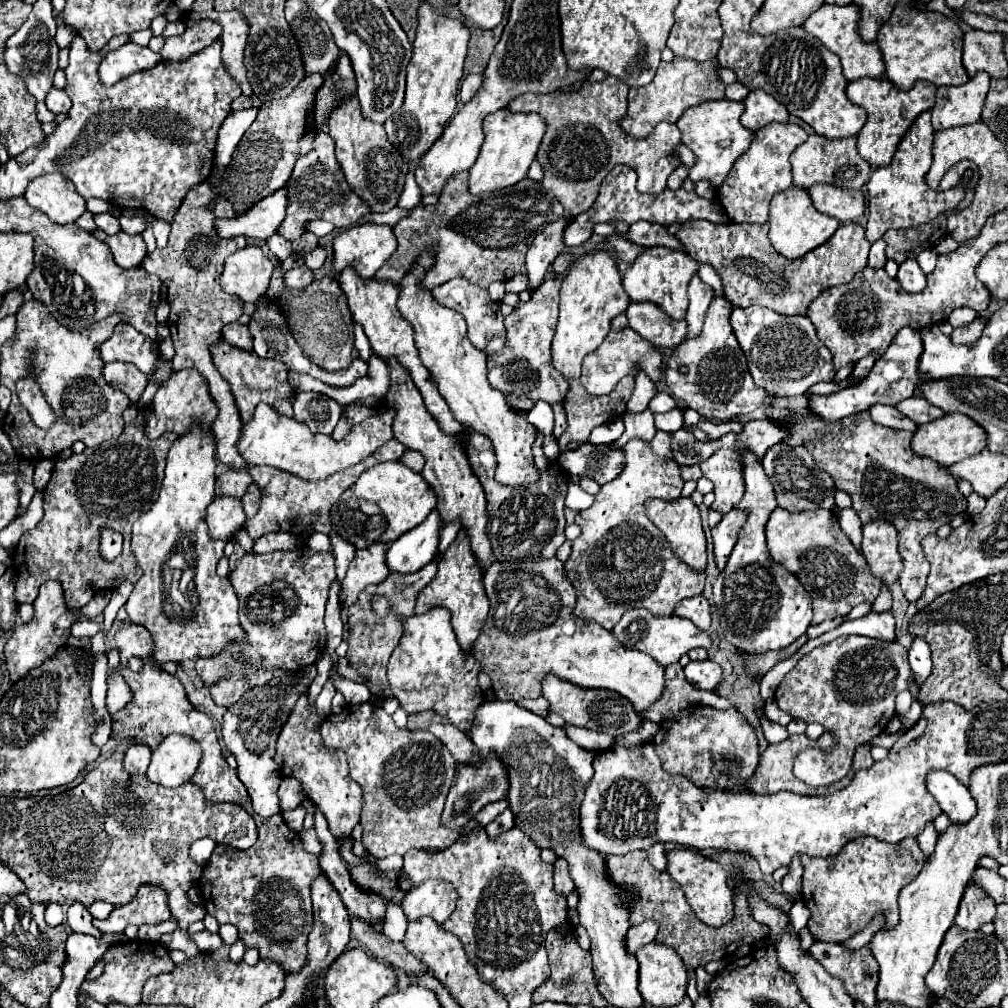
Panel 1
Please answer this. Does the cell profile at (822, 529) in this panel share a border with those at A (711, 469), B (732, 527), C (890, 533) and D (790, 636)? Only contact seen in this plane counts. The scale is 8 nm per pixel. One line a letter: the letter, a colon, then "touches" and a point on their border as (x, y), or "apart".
A: apart
B: apart
C: touches (870, 568)
D: touches (787, 569)

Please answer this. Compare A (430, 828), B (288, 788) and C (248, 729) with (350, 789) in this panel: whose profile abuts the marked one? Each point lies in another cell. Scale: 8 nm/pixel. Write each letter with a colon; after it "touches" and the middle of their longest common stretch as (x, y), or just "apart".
A: touches (347, 764)
B: touches (298, 781)
C: touches (280, 730)

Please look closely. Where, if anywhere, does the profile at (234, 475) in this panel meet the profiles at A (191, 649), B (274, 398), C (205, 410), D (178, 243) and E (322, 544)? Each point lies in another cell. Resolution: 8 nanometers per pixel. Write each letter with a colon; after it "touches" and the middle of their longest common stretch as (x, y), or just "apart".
A: touches (215, 486)
B: apart
C: apart
D: touches (238, 468)
E: apart

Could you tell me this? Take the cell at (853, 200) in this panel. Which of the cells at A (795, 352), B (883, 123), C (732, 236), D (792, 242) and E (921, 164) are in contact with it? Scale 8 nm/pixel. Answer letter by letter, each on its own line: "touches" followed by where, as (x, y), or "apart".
A: apart
B: apart
C: touches (850, 220)
D: touches (818, 209)
E: touches (865, 207)

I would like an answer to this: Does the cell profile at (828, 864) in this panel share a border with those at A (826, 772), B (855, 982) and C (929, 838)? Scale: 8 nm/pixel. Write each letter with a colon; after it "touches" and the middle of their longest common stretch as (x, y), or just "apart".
A: apart
B: touches (828, 941)
C: touches (919, 848)

